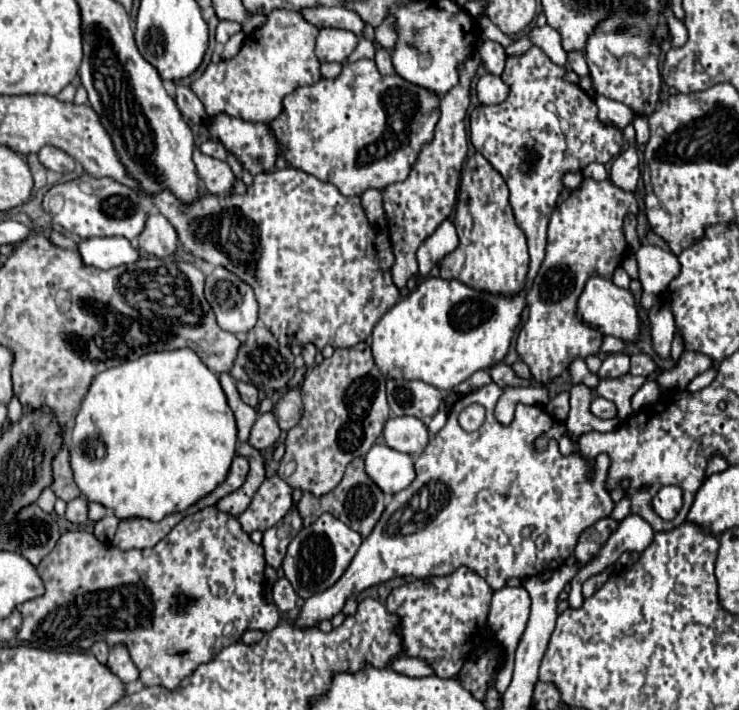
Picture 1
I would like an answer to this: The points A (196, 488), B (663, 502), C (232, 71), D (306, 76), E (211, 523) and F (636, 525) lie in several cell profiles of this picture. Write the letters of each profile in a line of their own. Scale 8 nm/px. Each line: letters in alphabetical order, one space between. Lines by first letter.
A
B
C D
E
F

